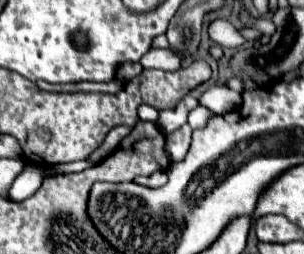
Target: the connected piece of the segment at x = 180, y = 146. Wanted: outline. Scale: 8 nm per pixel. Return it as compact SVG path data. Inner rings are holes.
M183 124L181 128L177 128L175 132L165 136L165 150L169 154L171 164L181 162L185 158L189 144L191 144L191 126L189 124Z

